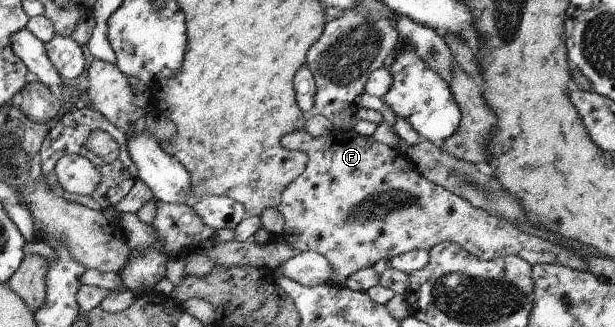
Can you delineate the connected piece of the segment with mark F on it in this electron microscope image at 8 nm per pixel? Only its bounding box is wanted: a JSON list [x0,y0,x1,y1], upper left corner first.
[278,128,587,285]

